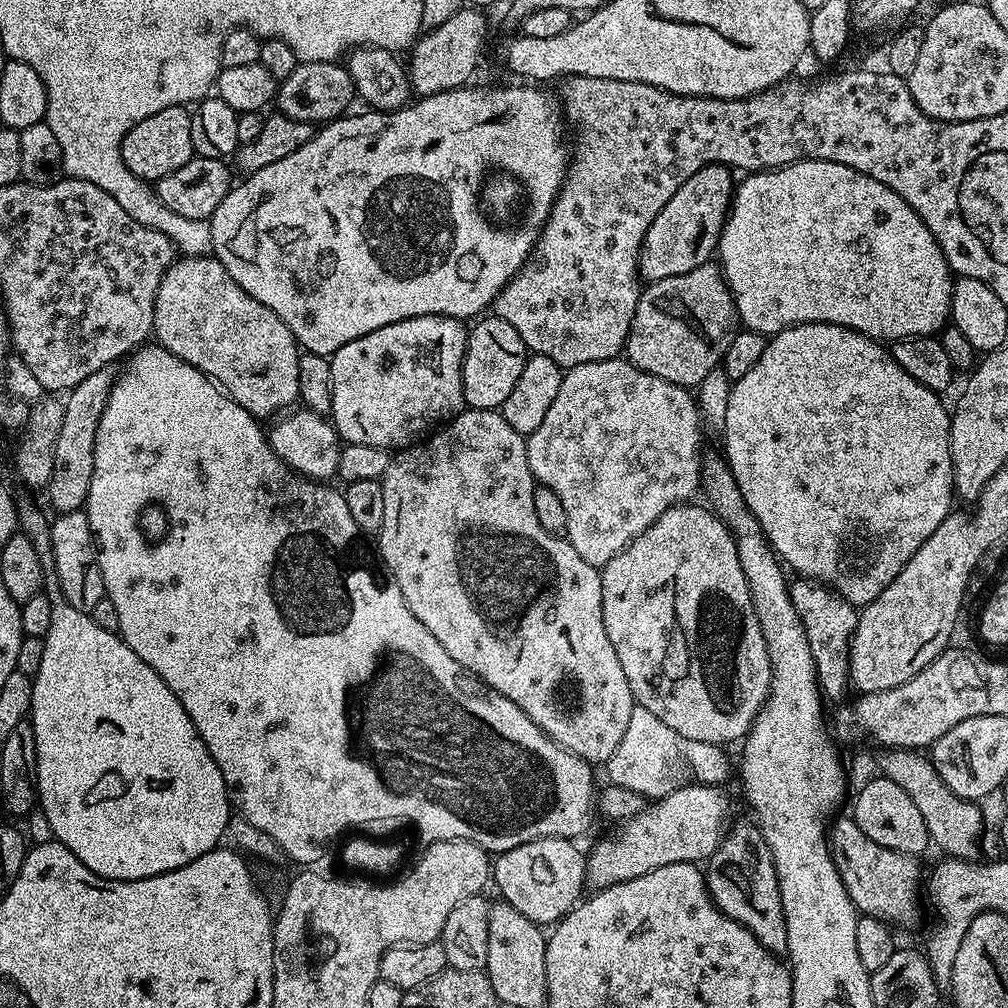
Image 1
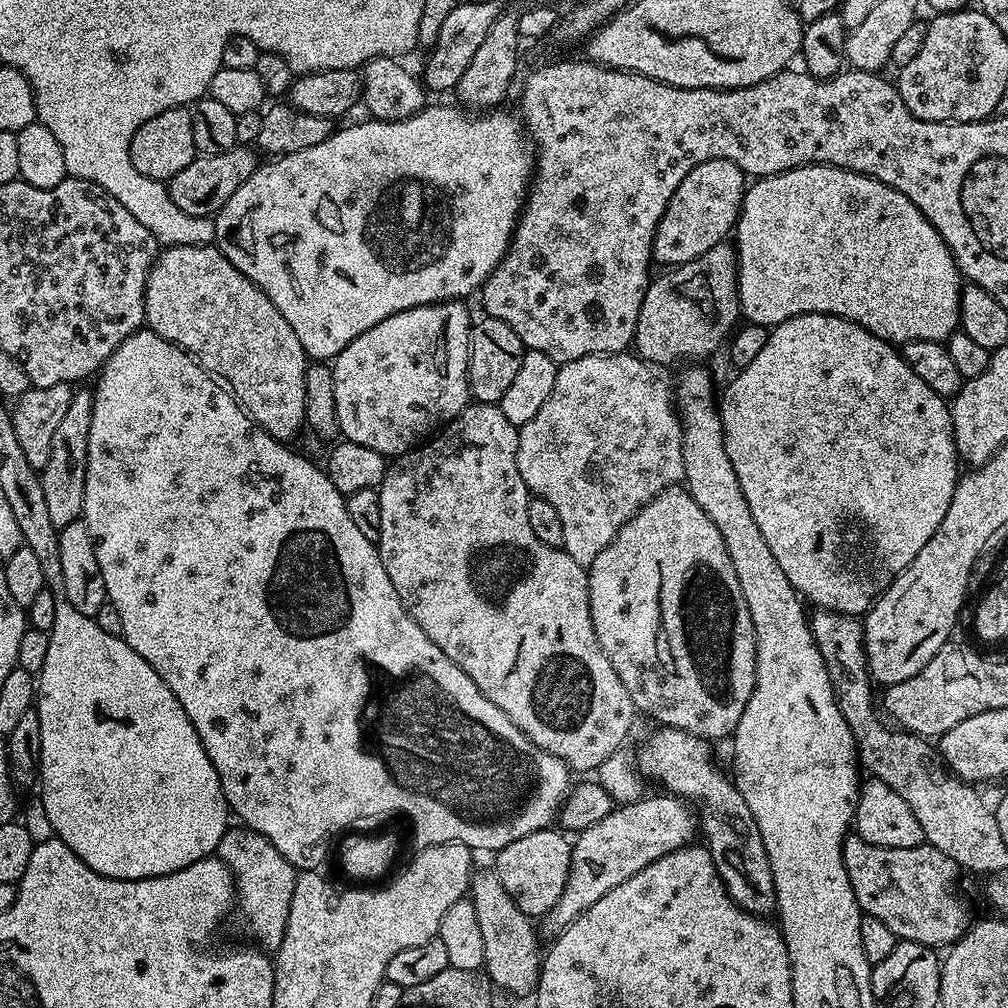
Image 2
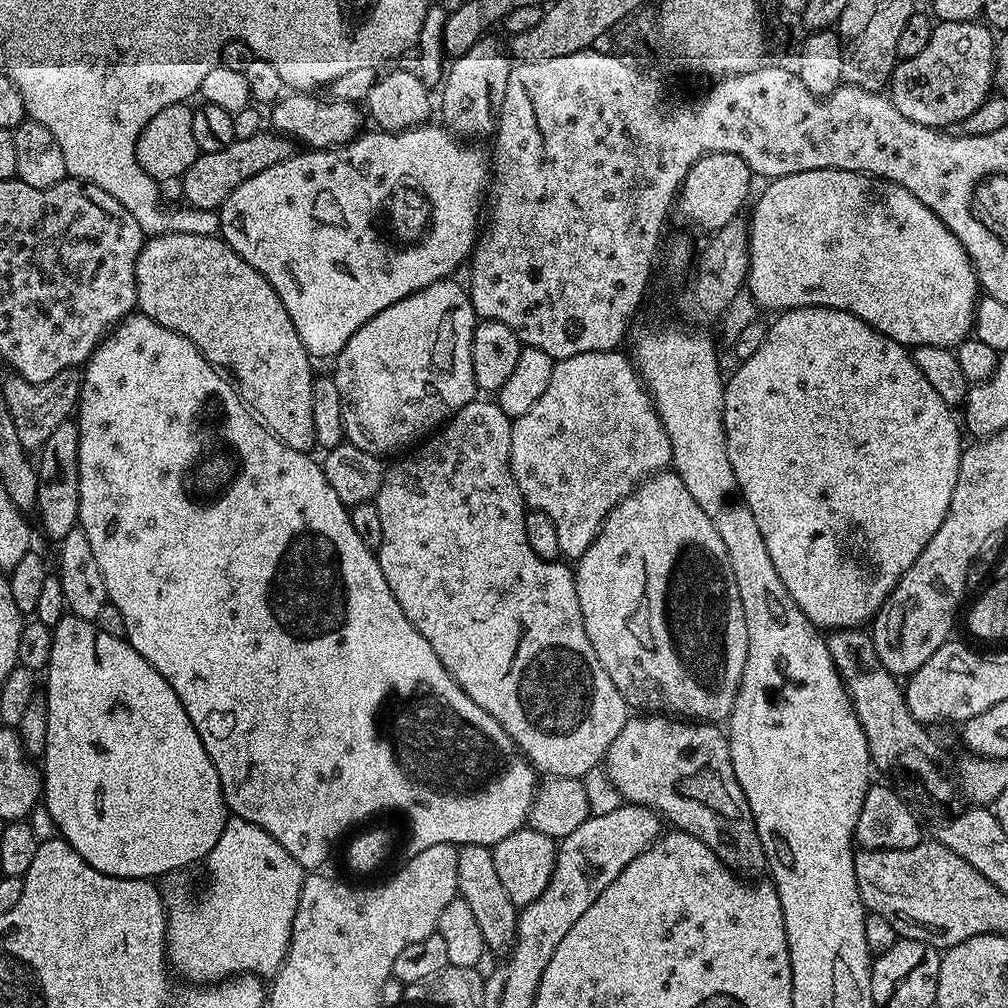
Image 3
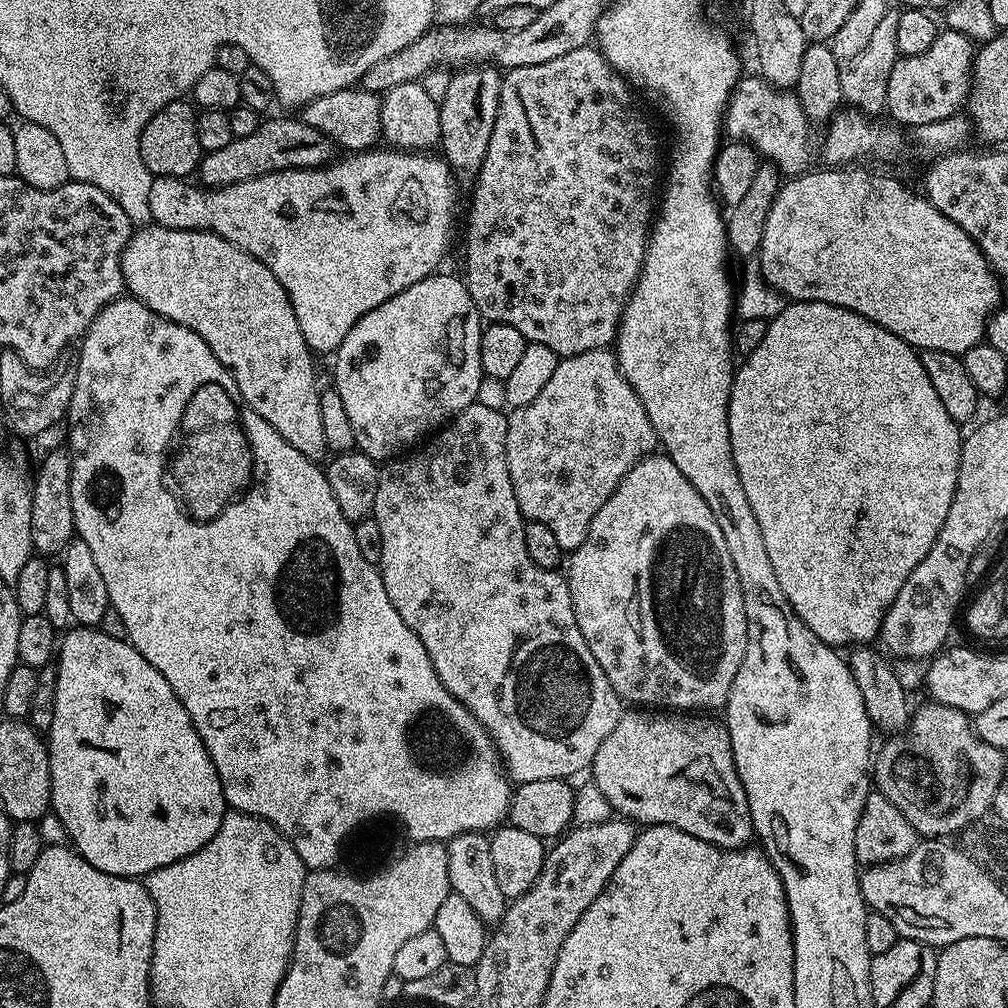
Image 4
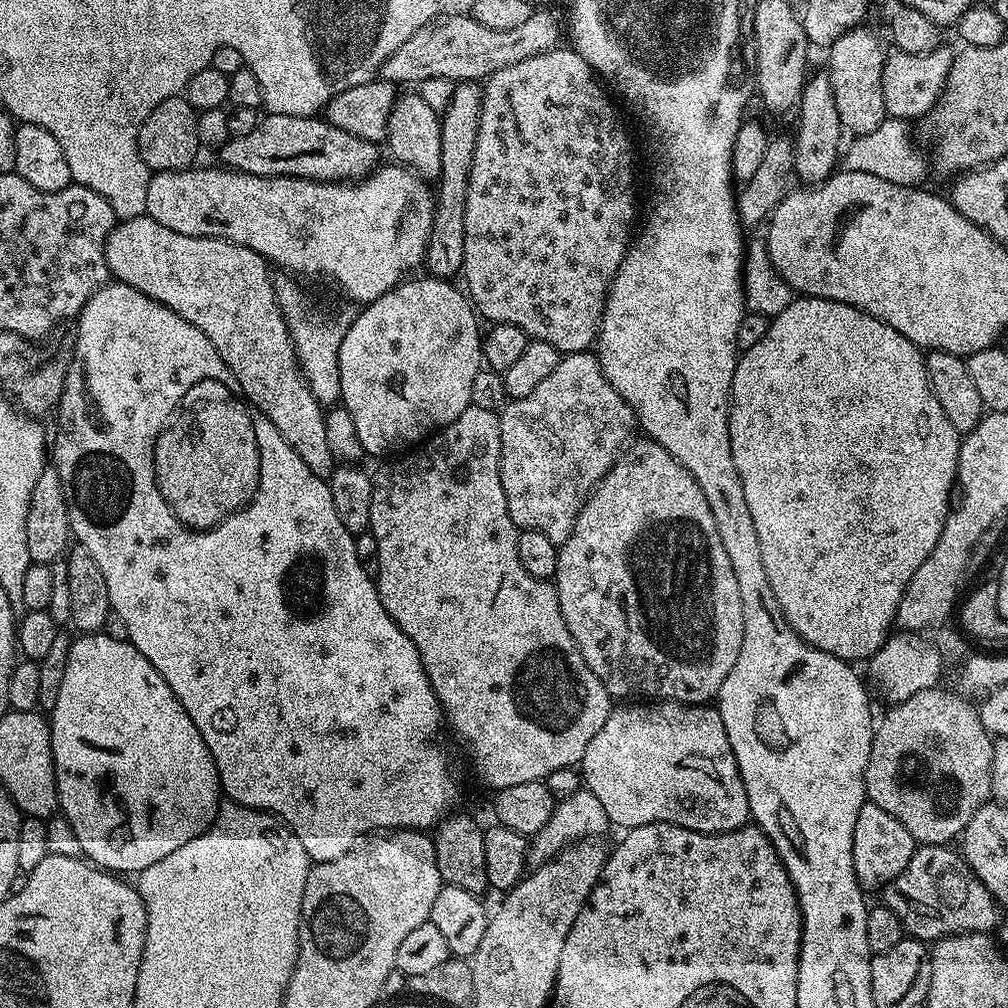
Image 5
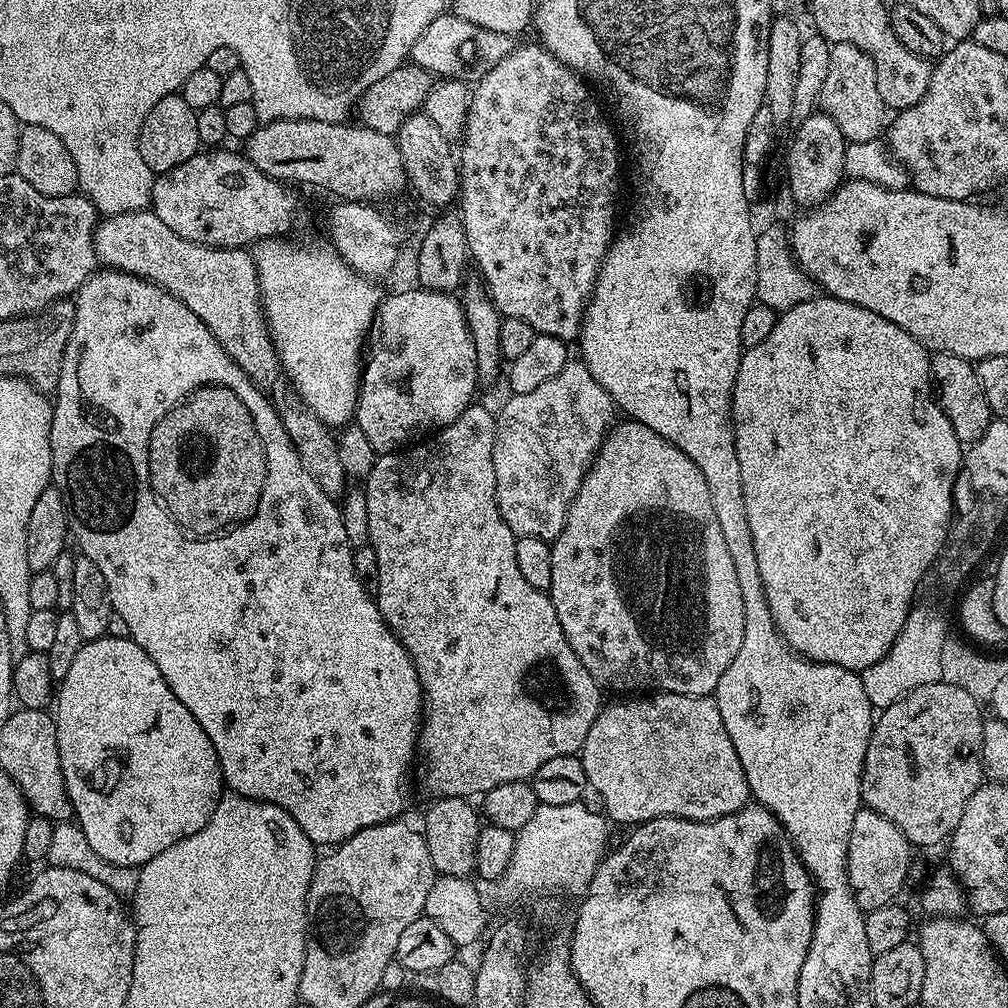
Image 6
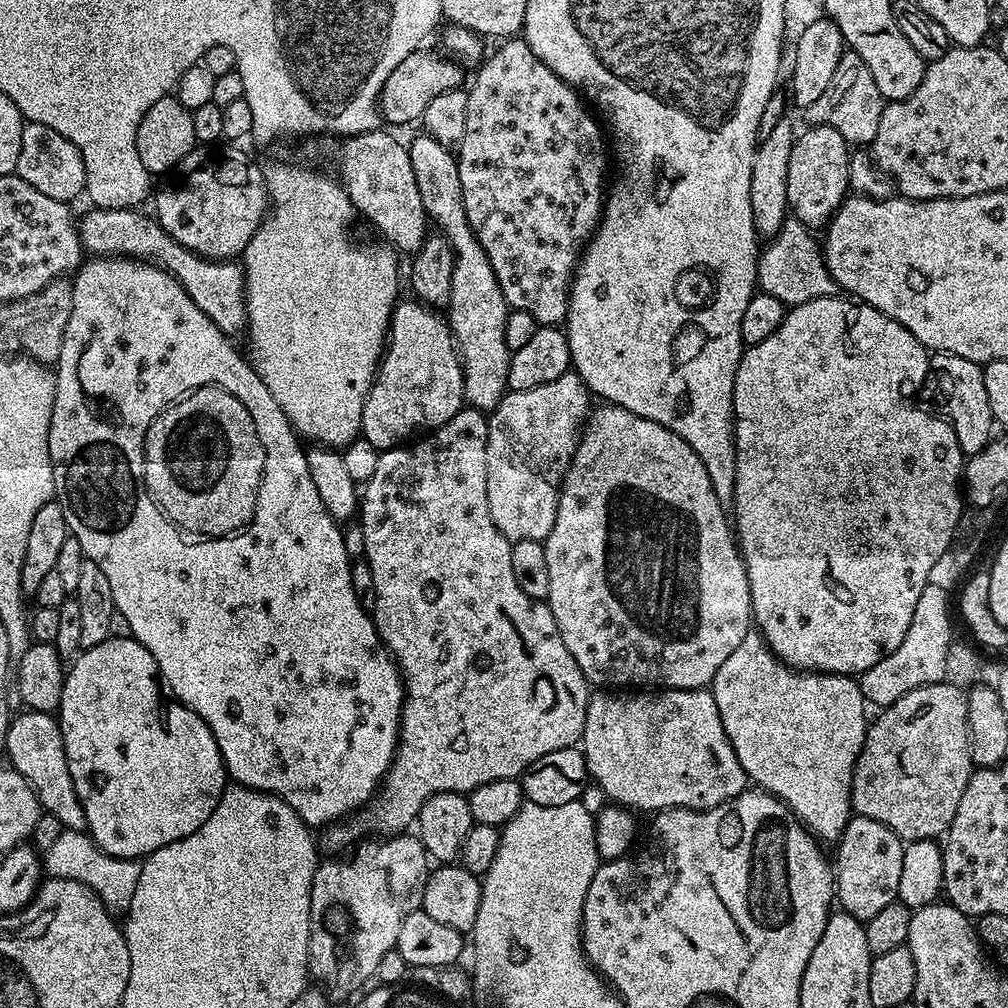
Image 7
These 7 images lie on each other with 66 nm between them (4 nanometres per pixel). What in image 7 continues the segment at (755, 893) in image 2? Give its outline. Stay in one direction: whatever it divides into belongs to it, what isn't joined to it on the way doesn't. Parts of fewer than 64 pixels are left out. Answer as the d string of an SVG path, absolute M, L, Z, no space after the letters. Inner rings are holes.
M708 688L593 691L588 698L582 751L587 775L596 779L597 786L612 799L609 801L637 813L655 814L665 808L705 812L732 800L750 784L722 726L718 702L714 702Z

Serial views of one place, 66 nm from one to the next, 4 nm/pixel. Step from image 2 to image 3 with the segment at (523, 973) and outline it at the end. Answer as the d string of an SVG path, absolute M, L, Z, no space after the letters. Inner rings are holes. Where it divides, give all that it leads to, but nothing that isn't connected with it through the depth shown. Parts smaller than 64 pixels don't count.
M466 844L458 851L458 893L459 899L470 906L478 927L482 929L485 949L503 953L511 949L516 938L516 918L518 909L510 902L510 894L502 887L498 873L494 871L492 849L486 844Z

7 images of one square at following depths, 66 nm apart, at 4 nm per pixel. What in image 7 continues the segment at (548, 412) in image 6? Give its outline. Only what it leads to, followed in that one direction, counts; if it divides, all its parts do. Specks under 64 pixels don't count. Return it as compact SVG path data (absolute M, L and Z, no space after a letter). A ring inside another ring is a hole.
M575 370L563 372L546 386L534 386L534 390L507 391L488 416L486 434L486 503L490 506L490 518L506 539L543 541L554 530L554 518L558 510L560 484L564 480L566 465L576 453L582 425L590 415L588 387Z

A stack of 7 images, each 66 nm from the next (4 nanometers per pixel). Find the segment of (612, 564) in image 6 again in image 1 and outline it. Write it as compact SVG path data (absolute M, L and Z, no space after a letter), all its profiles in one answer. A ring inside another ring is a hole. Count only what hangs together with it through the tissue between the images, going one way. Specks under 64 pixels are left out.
M696 502L676 504L662 518L658 518L634 542L617 554L612 561L605 564L601 573L602 582L602 622L606 622L606 634L610 637L610 646L614 646L614 654L618 654L618 662L622 662L622 671L626 674L626 682L630 682L632 699L639 707L651 710L657 718L662 718L670 730L682 734L682 738L690 738L694 742L710 742L728 746L731 740L743 741L760 709L768 701L768 692L772 688L772 667L766 638L762 638L762 626L758 622L758 614L754 612L754 602L750 596L750 586L746 582L746 574L742 574L742 562L738 562L736 540L732 532L723 524L716 513L707 507L699 508Z

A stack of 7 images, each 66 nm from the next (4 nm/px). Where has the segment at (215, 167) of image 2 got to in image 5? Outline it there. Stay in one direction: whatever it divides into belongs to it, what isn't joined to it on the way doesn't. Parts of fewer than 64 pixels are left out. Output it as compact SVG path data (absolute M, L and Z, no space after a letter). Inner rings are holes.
M268 112L261 115L258 126L245 136L233 136L218 149L219 163L233 172L245 172L255 176L297 176L303 180L326 180L329 182L355 182L364 179L369 172L375 172L380 160L381 149L354 134L346 134L329 124L327 119L316 116L291 116Z

